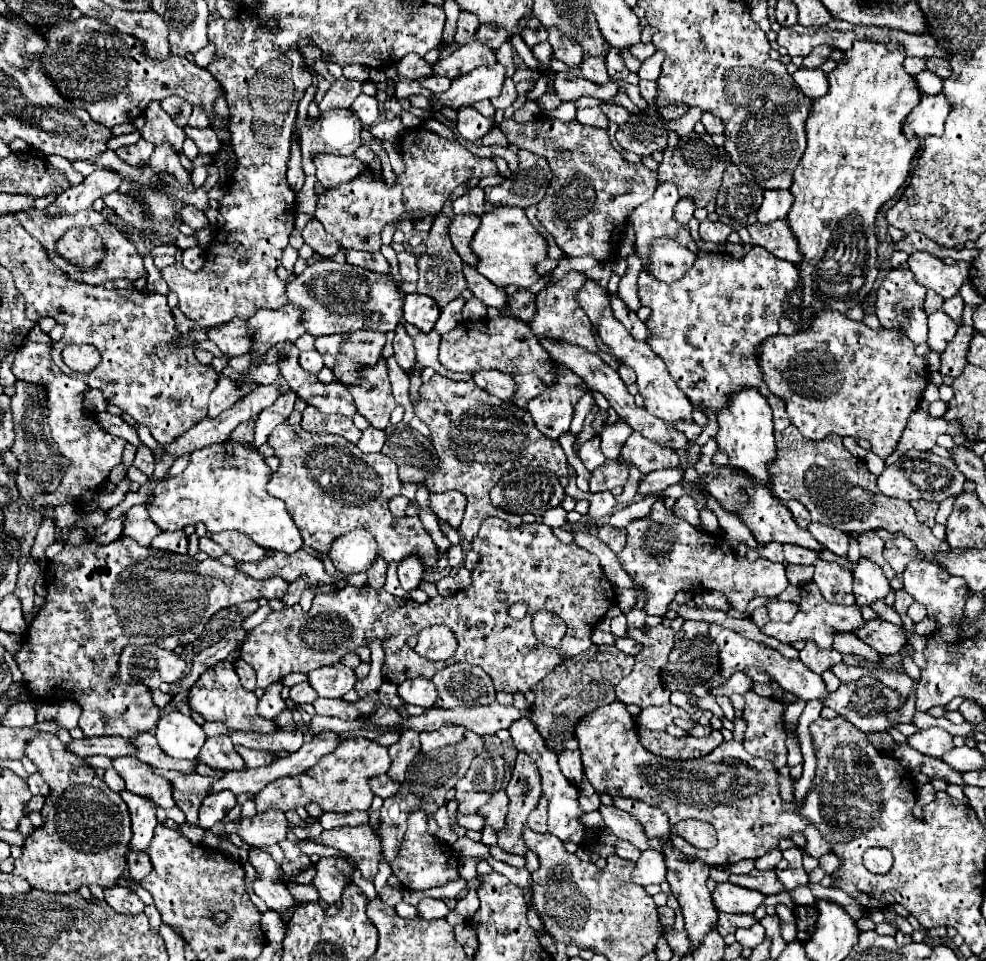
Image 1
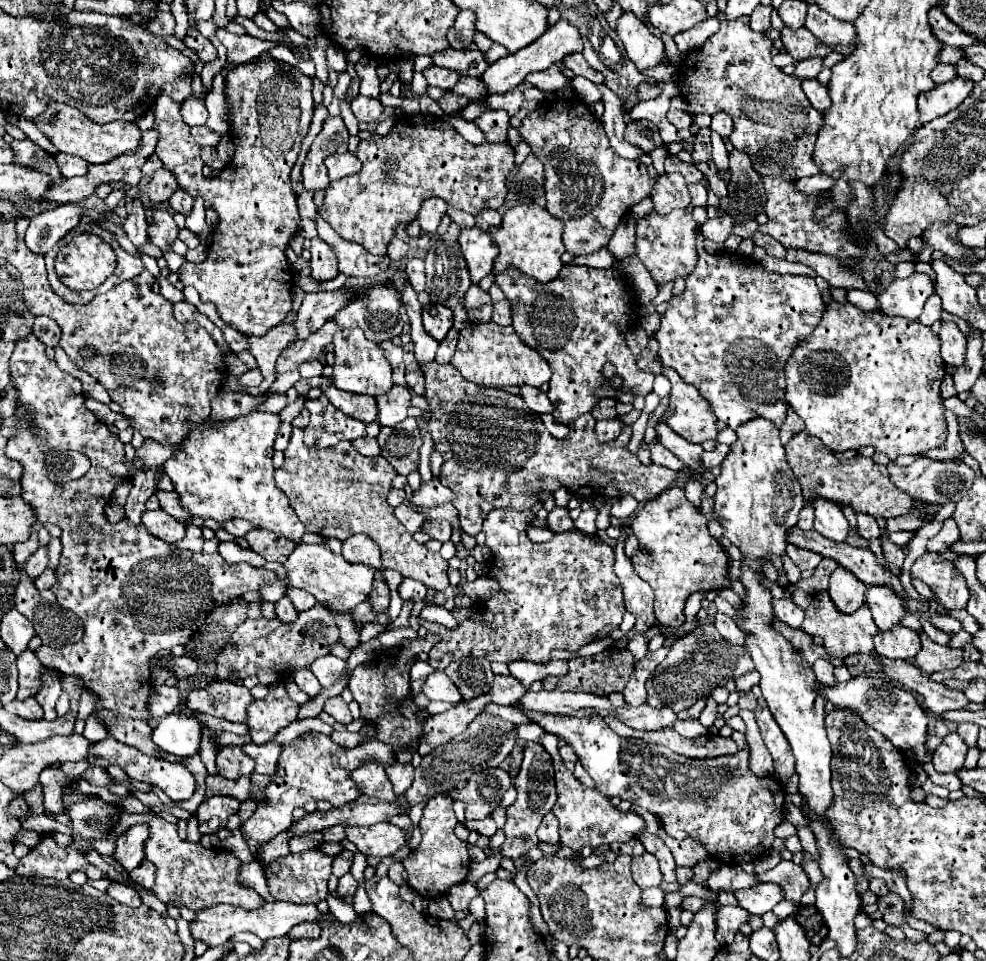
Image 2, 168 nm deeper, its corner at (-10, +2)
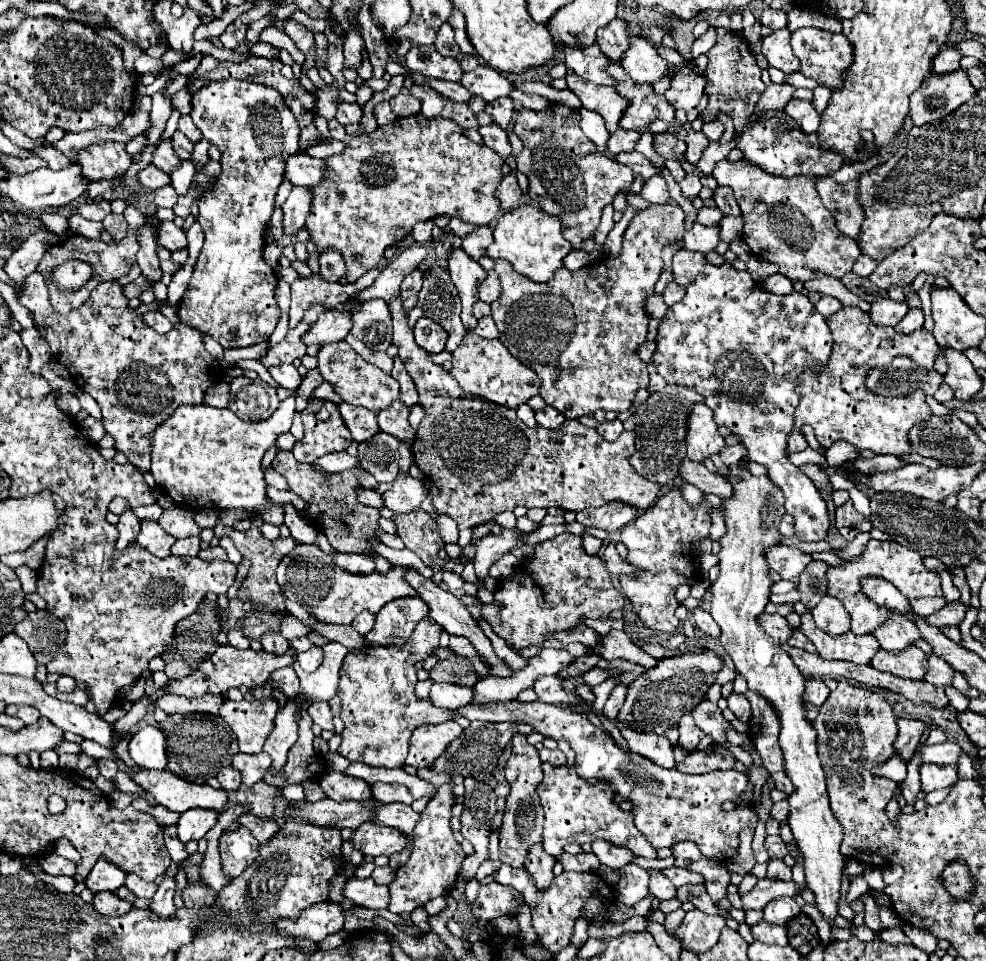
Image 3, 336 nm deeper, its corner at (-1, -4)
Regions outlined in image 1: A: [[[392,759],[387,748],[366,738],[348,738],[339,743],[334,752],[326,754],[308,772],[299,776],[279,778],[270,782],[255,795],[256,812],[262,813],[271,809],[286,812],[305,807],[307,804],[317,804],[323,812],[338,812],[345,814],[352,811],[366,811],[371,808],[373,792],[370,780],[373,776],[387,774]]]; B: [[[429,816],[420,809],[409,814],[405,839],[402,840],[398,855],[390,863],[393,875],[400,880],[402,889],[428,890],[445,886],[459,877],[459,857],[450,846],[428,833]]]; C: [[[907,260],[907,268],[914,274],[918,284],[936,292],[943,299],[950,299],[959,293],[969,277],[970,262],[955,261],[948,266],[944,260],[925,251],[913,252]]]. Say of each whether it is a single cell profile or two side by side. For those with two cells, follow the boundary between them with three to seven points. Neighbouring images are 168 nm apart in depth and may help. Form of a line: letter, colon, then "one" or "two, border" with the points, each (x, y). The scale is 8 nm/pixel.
A: one
B: one
C: one

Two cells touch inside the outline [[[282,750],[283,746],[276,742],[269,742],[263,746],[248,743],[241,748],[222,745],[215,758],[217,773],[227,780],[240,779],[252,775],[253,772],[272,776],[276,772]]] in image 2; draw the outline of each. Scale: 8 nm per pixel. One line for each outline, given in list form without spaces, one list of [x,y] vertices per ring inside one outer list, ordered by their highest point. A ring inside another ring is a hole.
[[[269,742],[263,746],[248,743],[242,746],[242,751],[252,758],[255,765],[253,772],[264,776],[272,776],[276,772],[278,757],[280,756],[283,746],[276,742]]]
[[[221,746],[217,750],[215,763],[217,773],[227,780],[236,780],[253,774],[254,763],[239,746]]]

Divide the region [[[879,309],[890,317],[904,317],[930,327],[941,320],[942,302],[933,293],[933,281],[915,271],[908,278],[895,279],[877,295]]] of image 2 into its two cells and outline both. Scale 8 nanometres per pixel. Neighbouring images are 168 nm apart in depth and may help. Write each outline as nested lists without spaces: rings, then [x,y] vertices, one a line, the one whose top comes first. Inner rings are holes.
[[[915,271],[908,278],[893,280],[892,284],[877,295],[877,300],[882,313],[916,321],[932,293],[931,278]]]
[[[932,293],[924,304],[924,309],[920,313],[920,317],[916,319],[916,322],[919,322],[923,326],[930,327],[936,320],[941,320],[942,313],[943,309],[940,296]]]

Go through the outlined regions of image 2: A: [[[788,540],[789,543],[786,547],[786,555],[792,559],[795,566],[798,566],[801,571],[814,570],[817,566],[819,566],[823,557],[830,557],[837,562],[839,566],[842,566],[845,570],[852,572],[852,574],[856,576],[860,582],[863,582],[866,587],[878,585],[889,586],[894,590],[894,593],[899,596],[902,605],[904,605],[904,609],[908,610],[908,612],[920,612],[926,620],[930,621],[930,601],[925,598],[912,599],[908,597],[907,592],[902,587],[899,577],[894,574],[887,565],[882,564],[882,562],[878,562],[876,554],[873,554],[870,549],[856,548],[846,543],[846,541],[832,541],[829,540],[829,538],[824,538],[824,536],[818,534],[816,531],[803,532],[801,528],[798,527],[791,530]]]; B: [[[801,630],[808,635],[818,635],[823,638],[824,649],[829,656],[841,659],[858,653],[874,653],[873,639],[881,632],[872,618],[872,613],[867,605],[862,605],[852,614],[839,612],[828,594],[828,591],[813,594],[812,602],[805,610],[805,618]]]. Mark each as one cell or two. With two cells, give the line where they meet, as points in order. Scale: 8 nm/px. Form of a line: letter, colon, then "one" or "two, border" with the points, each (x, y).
A: two, border (789, 543), (815, 551), (822, 557)
B: one

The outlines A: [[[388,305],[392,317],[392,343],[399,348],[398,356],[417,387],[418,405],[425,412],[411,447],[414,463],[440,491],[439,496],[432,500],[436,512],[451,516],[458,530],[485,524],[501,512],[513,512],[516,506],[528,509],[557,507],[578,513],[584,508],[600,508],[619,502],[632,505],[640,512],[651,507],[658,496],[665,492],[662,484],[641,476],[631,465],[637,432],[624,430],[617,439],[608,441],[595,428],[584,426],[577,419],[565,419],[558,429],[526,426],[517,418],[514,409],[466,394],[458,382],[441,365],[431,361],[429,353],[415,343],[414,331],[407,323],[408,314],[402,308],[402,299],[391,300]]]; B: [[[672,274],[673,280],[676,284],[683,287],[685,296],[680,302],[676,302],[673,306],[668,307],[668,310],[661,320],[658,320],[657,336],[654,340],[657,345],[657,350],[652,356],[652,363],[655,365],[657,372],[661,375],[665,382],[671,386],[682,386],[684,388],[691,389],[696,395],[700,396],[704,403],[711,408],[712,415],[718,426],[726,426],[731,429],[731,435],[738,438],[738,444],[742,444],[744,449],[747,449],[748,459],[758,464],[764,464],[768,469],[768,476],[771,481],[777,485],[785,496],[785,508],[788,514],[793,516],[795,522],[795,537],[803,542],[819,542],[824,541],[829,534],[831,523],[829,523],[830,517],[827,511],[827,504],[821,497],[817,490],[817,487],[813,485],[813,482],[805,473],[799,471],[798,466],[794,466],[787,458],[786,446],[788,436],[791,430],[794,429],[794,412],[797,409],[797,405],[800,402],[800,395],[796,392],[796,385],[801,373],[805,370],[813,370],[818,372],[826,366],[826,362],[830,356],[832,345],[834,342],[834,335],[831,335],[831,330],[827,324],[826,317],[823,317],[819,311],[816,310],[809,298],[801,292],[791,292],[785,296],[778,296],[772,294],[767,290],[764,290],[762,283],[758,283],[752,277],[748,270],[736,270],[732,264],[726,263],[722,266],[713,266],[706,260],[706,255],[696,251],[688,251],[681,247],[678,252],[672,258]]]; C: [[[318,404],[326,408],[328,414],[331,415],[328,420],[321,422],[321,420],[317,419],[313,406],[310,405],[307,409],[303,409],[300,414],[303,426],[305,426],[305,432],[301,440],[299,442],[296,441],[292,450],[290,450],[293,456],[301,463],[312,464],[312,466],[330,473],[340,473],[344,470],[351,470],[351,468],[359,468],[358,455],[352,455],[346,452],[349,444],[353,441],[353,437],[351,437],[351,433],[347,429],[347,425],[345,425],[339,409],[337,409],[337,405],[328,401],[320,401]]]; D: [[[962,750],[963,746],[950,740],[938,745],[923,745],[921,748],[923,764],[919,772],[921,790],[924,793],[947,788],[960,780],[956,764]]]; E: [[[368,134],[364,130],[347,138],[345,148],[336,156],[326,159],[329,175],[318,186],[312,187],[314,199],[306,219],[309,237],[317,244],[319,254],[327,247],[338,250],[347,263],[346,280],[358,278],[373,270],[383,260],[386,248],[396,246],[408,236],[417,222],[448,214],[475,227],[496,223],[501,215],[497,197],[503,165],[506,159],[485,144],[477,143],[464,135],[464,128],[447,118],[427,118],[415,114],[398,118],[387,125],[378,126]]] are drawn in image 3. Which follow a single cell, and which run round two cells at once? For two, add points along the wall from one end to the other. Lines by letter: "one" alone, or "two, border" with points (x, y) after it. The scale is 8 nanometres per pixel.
A: one
B: one
C: two, border (345, 451), (326, 453), (319, 457), (312, 465)
D: two, border (923, 764), (928, 762), (955, 764)
E: one

